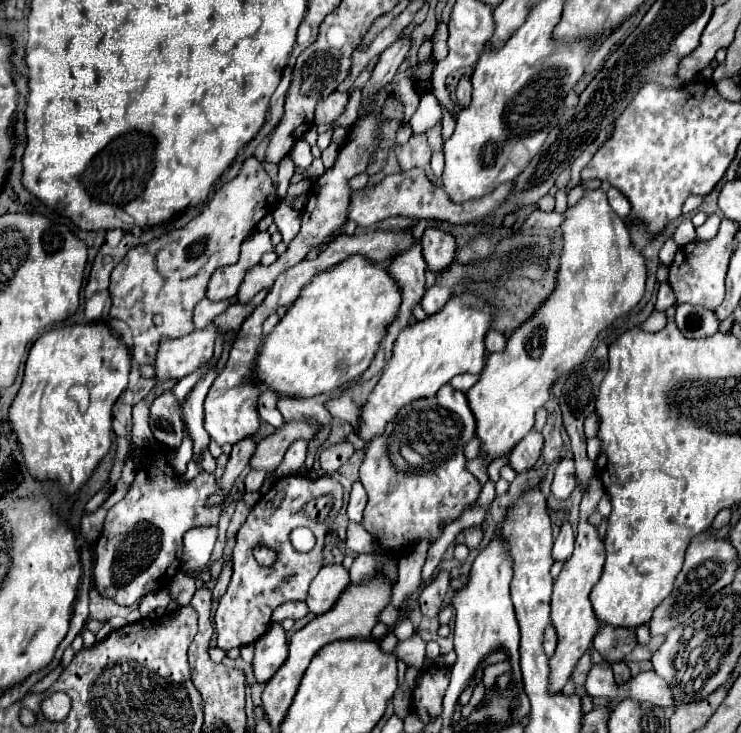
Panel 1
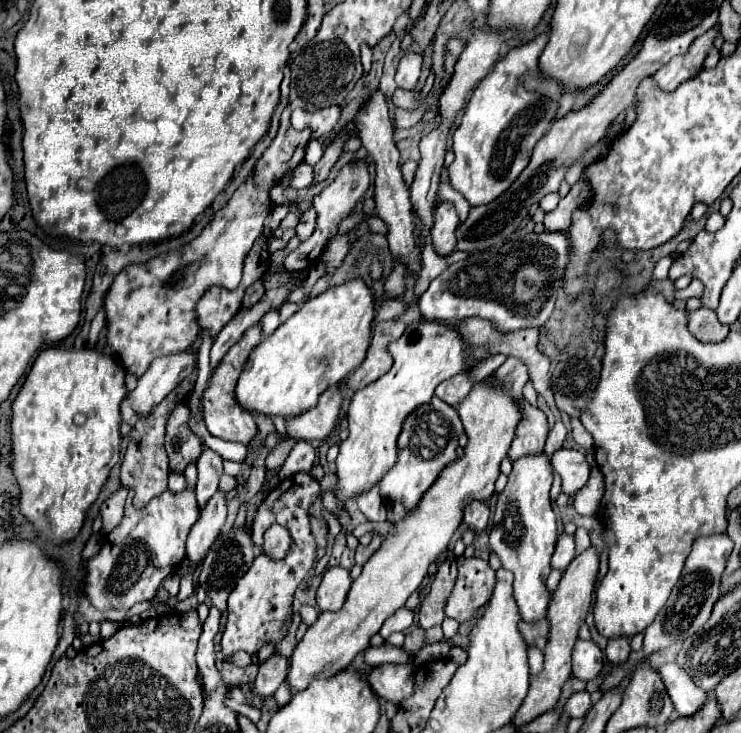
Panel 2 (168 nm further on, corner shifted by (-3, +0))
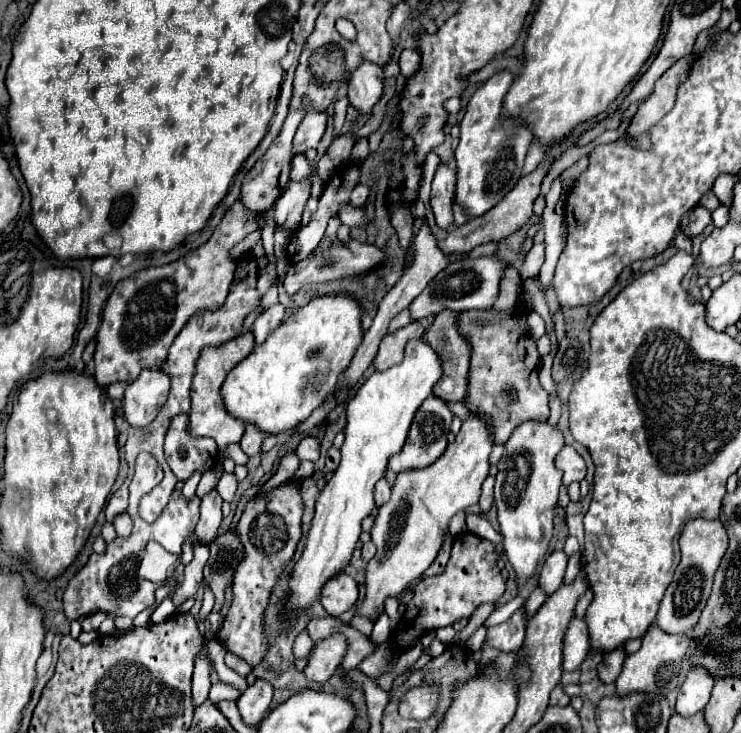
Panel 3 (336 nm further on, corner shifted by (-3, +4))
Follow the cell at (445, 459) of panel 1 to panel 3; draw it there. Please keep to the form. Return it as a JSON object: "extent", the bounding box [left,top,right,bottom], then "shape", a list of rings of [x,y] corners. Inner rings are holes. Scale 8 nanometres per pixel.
{"extent":[389,396,453,472],"shape":[[[429,396],[427,402],[423,402],[423,406],[419,406],[419,410],[415,414],[415,422],[411,424],[411,430],[409,430],[403,450],[399,454],[391,456],[389,470],[401,472],[407,468],[425,468],[425,466],[433,464],[447,448],[447,434],[449,434],[451,420],[453,420],[453,412],[449,410],[449,406],[441,398]]]}

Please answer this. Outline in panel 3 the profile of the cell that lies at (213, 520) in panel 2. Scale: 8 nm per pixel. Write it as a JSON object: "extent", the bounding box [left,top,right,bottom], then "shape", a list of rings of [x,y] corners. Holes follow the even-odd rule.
{"extent":[173,546,209,606],"shape":[[[195,546],[195,558],[191,564],[185,566],[183,582],[173,590],[175,606],[181,606],[187,598],[195,596],[195,592],[203,584],[203,566],[205,566],[207,558],[209,558],[209,548],[207,546]]]}

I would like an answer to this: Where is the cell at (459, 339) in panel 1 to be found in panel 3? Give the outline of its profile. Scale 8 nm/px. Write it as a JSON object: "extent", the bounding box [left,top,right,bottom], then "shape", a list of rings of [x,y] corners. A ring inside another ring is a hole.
{"extent":[283,340,443,628],"shape":[[[415,340],[407,344],[405,350],[405,358],[399,366],[391,366],[383,372],[373,372],[365,384],[355,392],[355,396],[347,402],[345,414],[347,414],[347,426],[345,426],[345,442],[341,446],[341,464],[335,470],[333,478],[325,484],[325,488],[321,490],[321,494],[317,496],[315,502],[315,516],[305,540],[305,550],[301,554],[301,558],[295,562],[287,586],[289,592],[285,596],[285,608],[283,608],[283,618],[287,622],[287,628],[295,624],[295,620],[315,604],[315,600],[321,598],[321,590],[325,588],[325,584],[335,578],[337,574],[343,572],[343,568],[349,564],[355,544],[359,542],[361,536],[361,522],[377,508],[375,506],[375,498],[373,498],[373,490],[379,478],[385,476],[387,470],[387,462],[389,456],[393,456],[395,452],[399,452],[405,444],[409,426],[413,422],[413,416],[417,412],[417,408],[423,404],[423,400],[427,396],[433,394],[433,386],[435,382],[441,378],[443,370],[441,370],[441,362],[437,358],[437,352],[425,344],[423,340]]]}

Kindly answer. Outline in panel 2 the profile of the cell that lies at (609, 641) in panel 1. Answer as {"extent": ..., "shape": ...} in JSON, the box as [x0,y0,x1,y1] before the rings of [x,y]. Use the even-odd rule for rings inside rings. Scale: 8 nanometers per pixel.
{"extent":[605,636,631,664],"shape":[[[619,636],[619,638],[609,638],[607,642],[607,650],[605,650],[607,658],[615,664],[625,664],[629,660],[631,654],[631,646],[629,646],[629,638]]]}

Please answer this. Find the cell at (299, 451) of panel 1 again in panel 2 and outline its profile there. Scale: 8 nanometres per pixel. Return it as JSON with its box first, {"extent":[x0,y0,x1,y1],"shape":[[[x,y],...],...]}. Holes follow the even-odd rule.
{"extent":[279,442,315,478],"shape":[[[297,442],[293,446],[293,450],[289,452],[285,464],[281,466],[279,470],[279,478],[289,478],[293,474],[299,474],[299,472],[311,472],[313,468],[313,462],[315,462],[315,450],[309,442]]]}

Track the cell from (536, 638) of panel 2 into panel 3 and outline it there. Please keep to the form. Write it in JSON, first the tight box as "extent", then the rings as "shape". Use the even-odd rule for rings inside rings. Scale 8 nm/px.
{"extent":[485,610,525,652],"shape":[[[517,610],[508,621],[501,624],[501,628],[493,626],[487,630],[485,644],[495,647],[501,652],[519,650],[525,638],[525,616],[523,610]]]}

